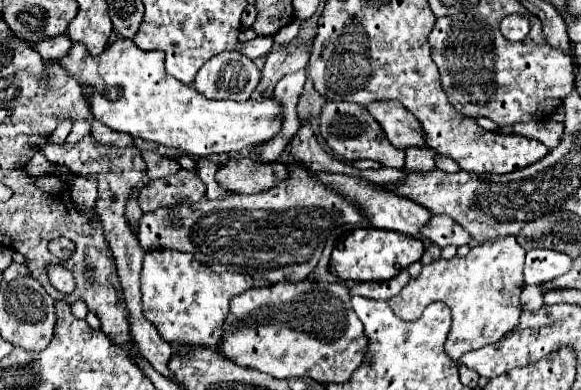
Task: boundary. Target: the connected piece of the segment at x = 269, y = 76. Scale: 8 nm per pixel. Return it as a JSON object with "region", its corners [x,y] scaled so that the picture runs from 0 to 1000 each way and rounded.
{"region":[[[501,108],[491,118],[473,118],[466,138],[460,144],[460,159],[453,169],[453,200],[446,210],[446,231],[439,231],[432,251],[449,262],[466,246],[473,215],[497,185],[522,179],[535,144],[535,108]]]}

